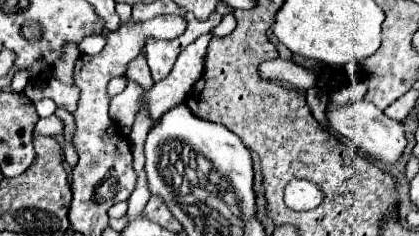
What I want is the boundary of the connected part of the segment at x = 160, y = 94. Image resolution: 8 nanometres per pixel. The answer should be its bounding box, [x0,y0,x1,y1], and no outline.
[147,35,213,119]

